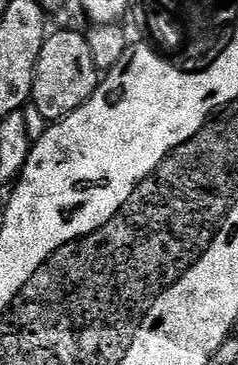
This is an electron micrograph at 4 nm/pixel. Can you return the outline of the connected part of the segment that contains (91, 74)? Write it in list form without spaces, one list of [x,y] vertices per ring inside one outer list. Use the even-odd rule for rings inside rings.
[[[52,31],[41,46],[41,58],[37,58],[37,70],[33,78],[30,103],[47,119],[47,122],[63,120],[77,110],[97,90],[101,73],[93,62],[86,35],[80,32]]]

